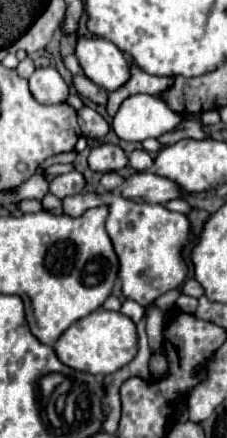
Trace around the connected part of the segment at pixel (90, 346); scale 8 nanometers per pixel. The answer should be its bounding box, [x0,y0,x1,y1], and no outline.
[54,309,138,375]

